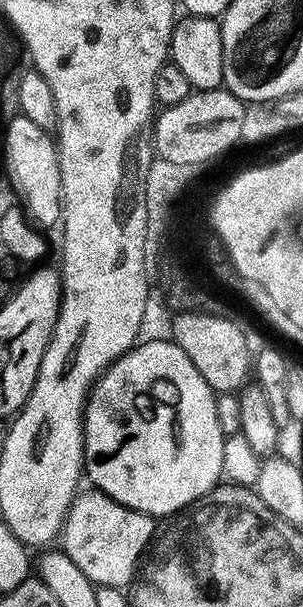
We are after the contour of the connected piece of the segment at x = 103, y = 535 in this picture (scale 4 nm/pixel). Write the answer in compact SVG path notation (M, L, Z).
M93 486L87 488L87 492L79 491L70 503L60 533L61 547L94 585L125 589L133 581L156 531L155 517L132 510Z

